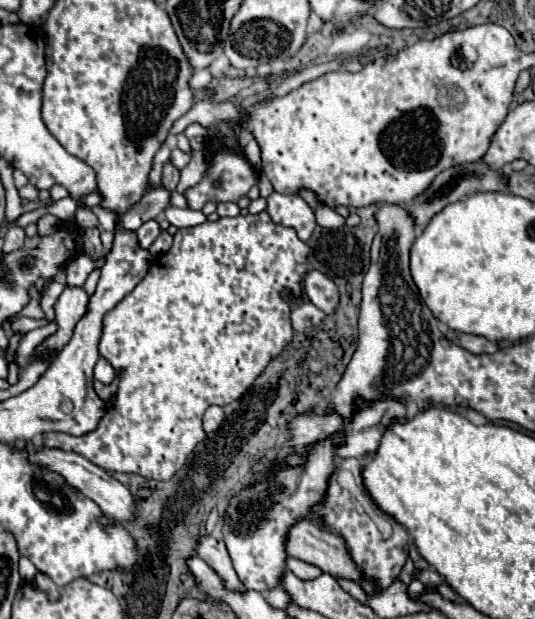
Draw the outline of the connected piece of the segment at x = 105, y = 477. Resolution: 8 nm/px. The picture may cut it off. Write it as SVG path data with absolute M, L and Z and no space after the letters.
M28 443L28 453L30 453L30 461L38 463L50 471L60 473L74 489L78 489L82 495L90 497L94 503L98 503L98 507L104 511L104 515L116 519L116 521L134 521L136 513L134 513L134 497L130 493L130 489L126 485L122 485L120 481L116 481L108 471L104 471L102 467L90 463L86 457L80 457L78 453L68 453L62 449L48 449L48 447L34 447L32 443Z

